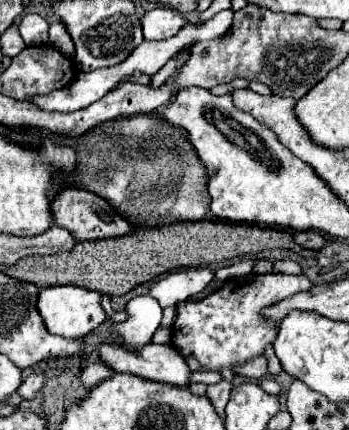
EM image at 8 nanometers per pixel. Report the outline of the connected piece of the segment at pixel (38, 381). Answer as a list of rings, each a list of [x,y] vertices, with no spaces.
[[[32,374],[32,376],[24,378],[24,382],[20,384],[20,388],[18,388],[16,392],[20,394],[22,400],[32,400],[32,398],[40,392],[40,388],[44,386],[46,380],[48,380],[48,378],[46,378],[44,374]]]

